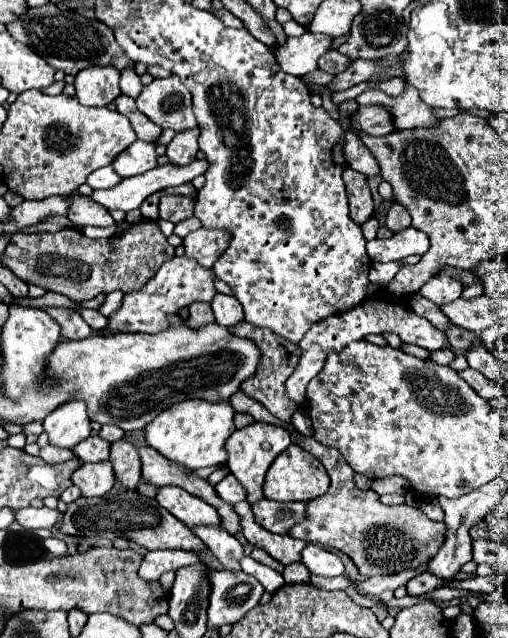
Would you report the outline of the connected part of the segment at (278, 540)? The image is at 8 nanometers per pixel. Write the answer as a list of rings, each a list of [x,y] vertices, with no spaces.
[[[249,502],[235,504],[235,512],[241,518],[241,530],[245,538],[253,546],[267,550],[275,560],[279,560],[285,566],[301,560],[301,550],[307,546],[305,540],[293,538],[289,534],[273,534],[273,532],[267,532],[265,528],[259,528],[259,524],[255,524],[255,516],[251,516]]]

